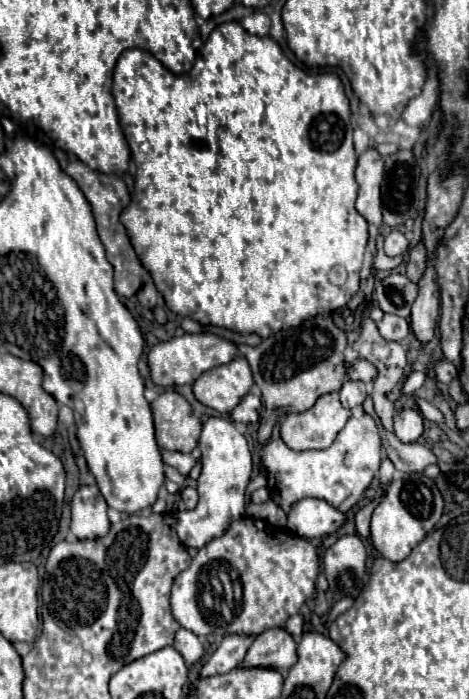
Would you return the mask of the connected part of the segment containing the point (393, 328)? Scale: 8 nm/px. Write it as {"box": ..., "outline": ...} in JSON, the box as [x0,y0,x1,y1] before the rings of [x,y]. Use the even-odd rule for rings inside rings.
{"box":[378,313,410,341],"outline":[[[386,313],[382,317],[382,321],[378,323],[378,331],[388,341],[402,341],[404,337],[408,337],[410,327],[408,327],[406,319],[402,319],[398,315],[392,315],[392,313]]]}

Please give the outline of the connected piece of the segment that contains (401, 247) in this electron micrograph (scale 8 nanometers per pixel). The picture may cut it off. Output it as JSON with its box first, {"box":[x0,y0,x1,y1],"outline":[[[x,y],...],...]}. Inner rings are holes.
{"box":[384,231,410,257],"outline":[[[392,231],[384,241],[384,249],[390,257],[396,257],[396,255],[404,255],[410,249],[410,243],[400,231]]]}

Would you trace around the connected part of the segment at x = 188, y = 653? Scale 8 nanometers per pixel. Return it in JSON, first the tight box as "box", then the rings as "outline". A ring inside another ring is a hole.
{"box":[174,629,204,665],"outline":[[[178,629],[176,637],[174,637],[174,649],[180,651],[180,655],[184,657],[184,661],[188,665],[194,665],[204,655],[204,647],[202,647],[200,639],[188,629]]]}

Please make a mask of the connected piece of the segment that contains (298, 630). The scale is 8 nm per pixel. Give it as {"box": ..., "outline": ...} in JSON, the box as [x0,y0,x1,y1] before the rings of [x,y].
{"box":[284,615,304,639],"outline":[[[294,615],[288,619],[288,623],[284,625],[284,629],[294,637],[294,639],[300,639],[302,635],[302,625],[304,625],[304,619],[300,615]]]}

